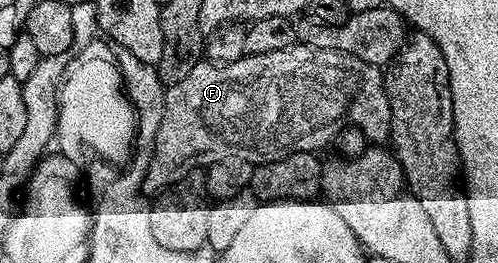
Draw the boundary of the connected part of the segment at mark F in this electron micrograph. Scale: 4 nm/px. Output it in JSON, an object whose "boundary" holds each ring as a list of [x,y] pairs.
{"boundary":[[[295,42],[293,47],[276,49],[272,53],[264,53],[263,55],[243,54],[241,59],[231,63],[219,65],[209,61],[200,61],[192,69],[192,73],[188,73],[188,77],[184,77],[184,81],[176,81],[165,88],[160,129],[156,129],[156,137],[154,138],[154,156],[146,170],[146,176],[142,182],[142,191],[161,193],[174,183],[180,182],[189,171],[205,169],[210,164],[219,163],[225,159],[246,159],[249,163],[257,165],[280,161],[280,157],[288,157],[292,153],[300,153],[301,151],[318,153],[321,152],[321,147],[330,138],[333,140],[347,125],[361,131],[371,144],[382,145],[390,138],[390,120],[390,99],[386,95],[386,80],[383,68],[368,61],[360,61],[351,55],[345,55],[342,51],[325,51],[324,49],[308,47],[305,43]]]}

